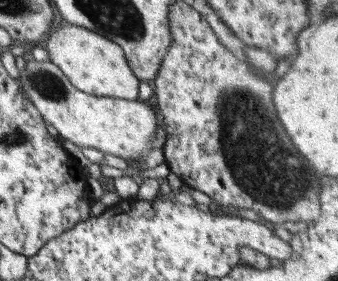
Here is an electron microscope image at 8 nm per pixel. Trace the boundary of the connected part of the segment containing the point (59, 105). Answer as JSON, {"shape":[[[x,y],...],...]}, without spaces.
{"shape":[[[33,60],[20,61],[20,78],[17,80],[21,91],[41,113],[45,122],[58,130],[59,135],[72,141],[78,147],[99,149],[122,157],[127,163],[142,162],[149,151],[156,130],[161,125],[157,110],[146,105],[142,100],[128,101],[115,97],[100,97],[92,93],[80,91],[64,75],[64,72],[51,61],[38,62]]]}

